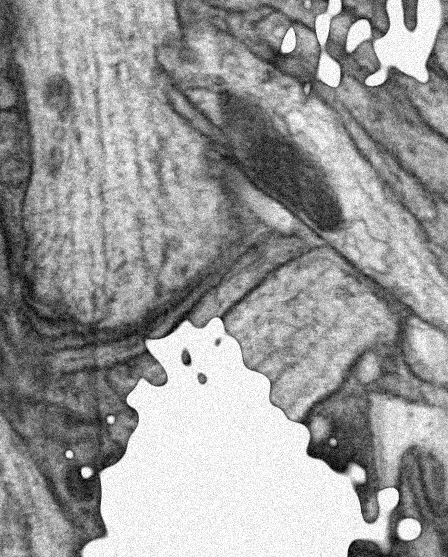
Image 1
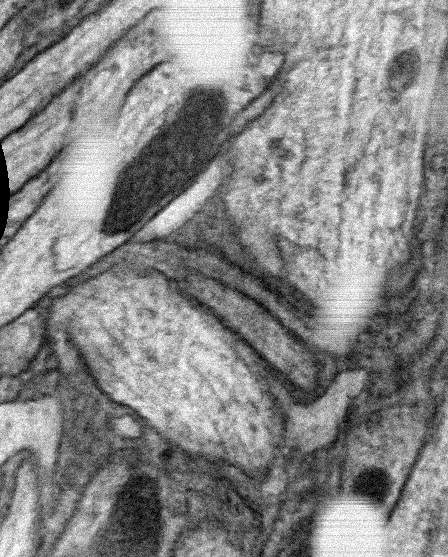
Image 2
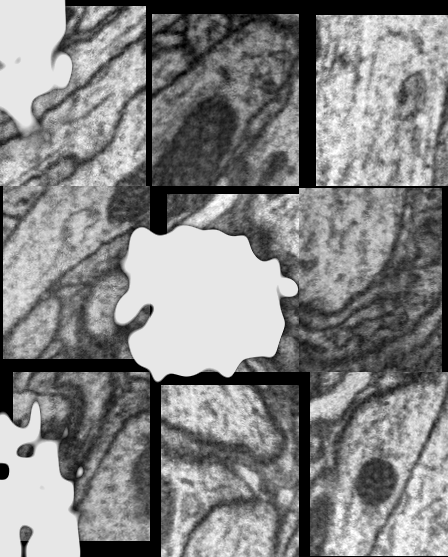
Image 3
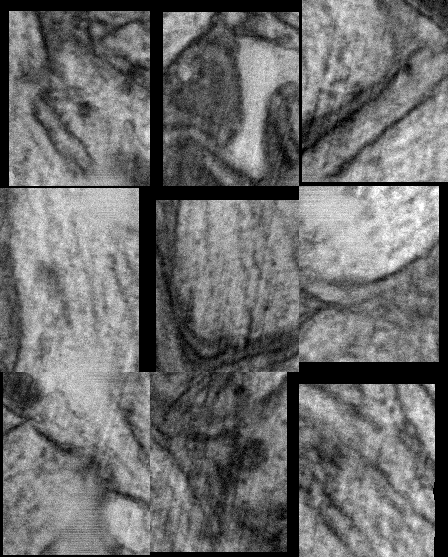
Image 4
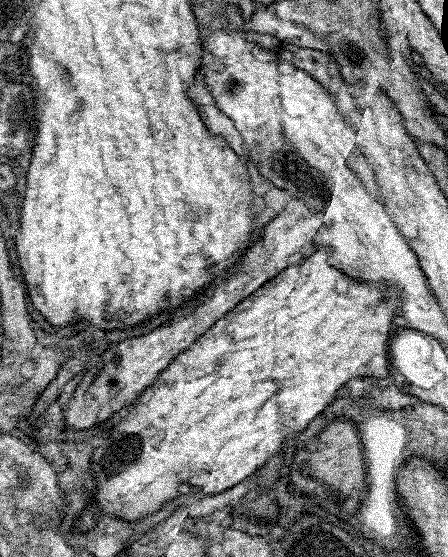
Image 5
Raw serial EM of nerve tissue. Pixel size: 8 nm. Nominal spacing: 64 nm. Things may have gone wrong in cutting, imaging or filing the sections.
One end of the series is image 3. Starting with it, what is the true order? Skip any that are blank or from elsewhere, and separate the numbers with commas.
3, 2, 1, 4, 5

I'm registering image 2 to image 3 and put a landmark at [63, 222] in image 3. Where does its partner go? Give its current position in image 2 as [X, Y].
[53, 241]

